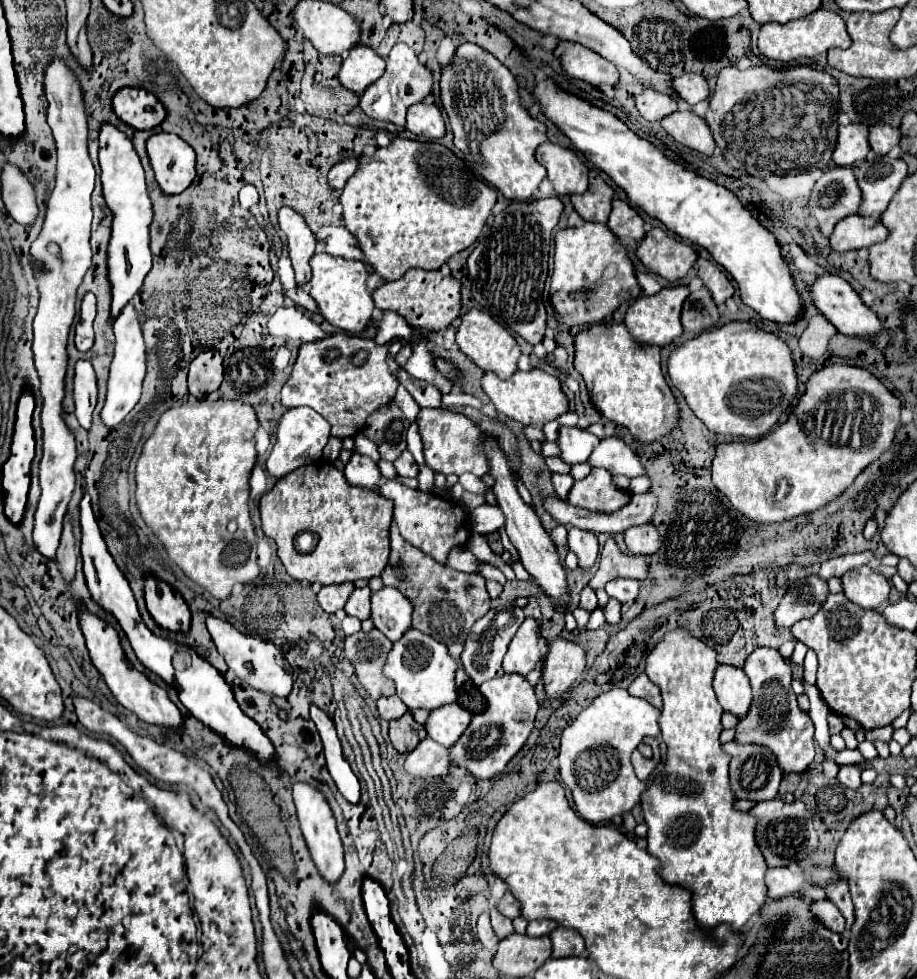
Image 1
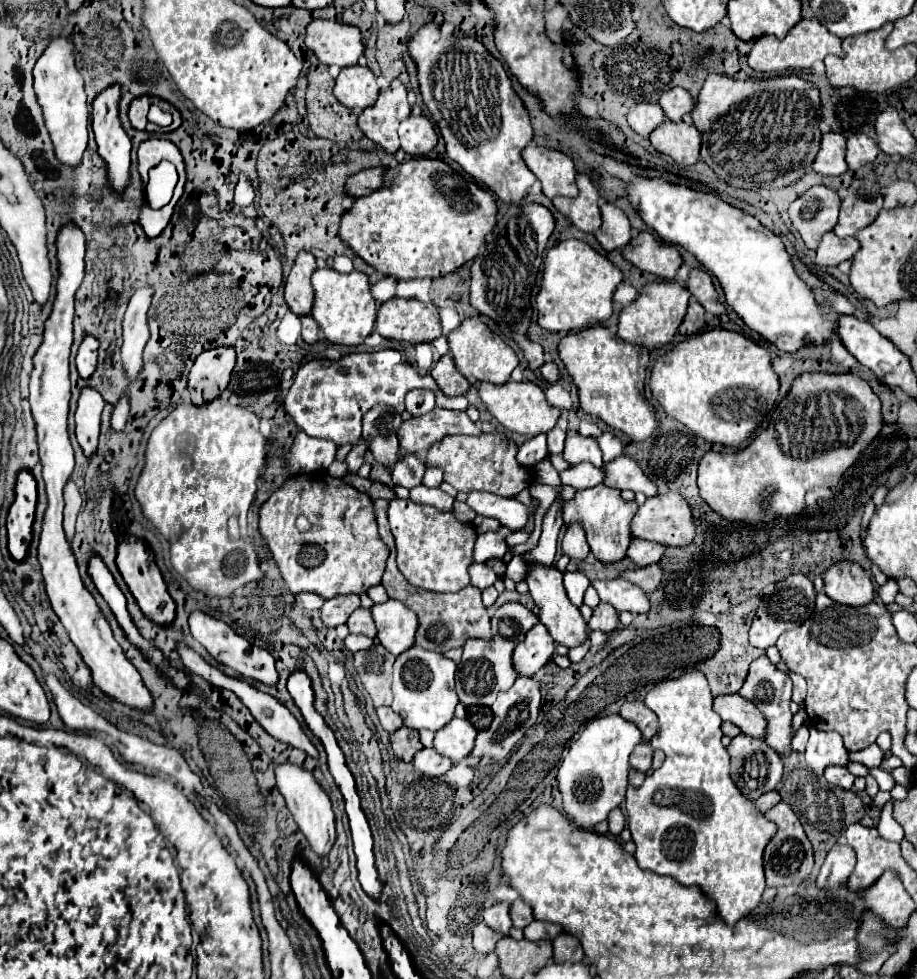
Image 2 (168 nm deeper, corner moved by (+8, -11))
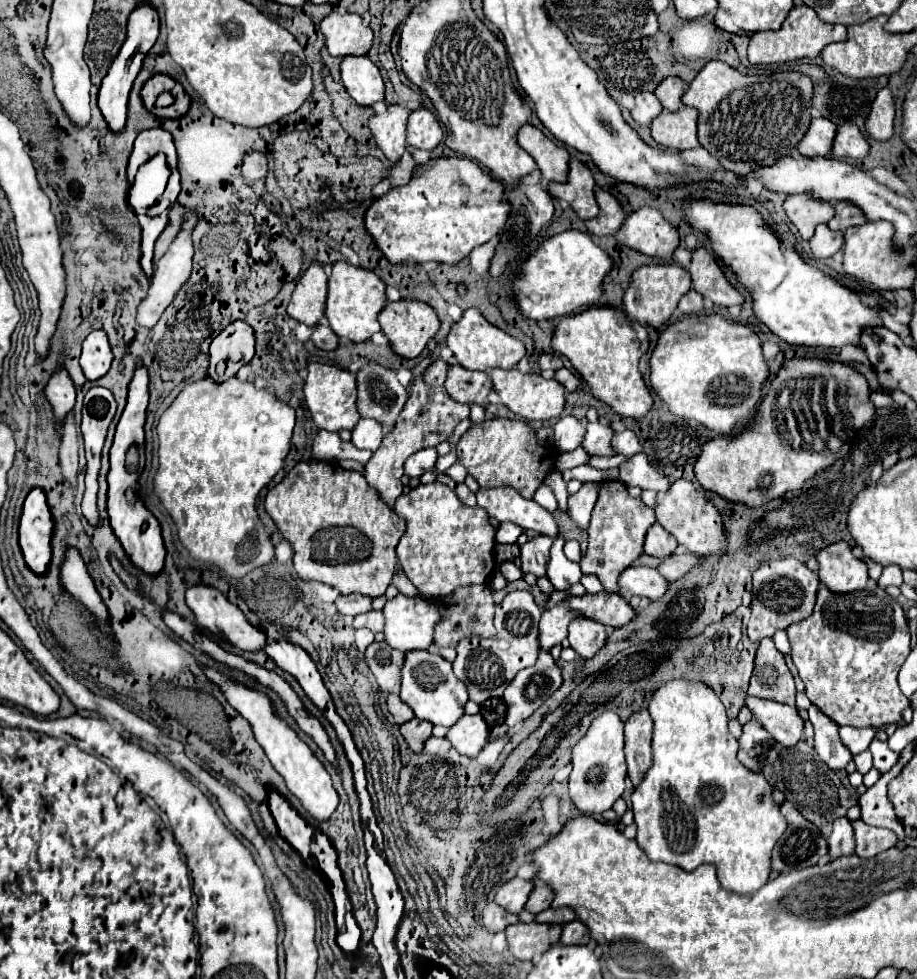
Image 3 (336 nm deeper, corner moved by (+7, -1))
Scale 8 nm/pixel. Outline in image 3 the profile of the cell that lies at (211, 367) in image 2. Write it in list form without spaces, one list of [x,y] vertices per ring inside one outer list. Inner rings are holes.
[[[237,320],[213,338],[209,348],[207,376],[215,382],[225,382],[237,374],[255,354],[255,338],[251,326]]]

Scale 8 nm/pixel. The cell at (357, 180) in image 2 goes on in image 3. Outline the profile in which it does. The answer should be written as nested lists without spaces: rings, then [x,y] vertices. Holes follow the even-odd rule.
[[[405,152],[405,156],[401,156],[401,160],[389,168],[389,174],[387,174],[387,180],[391,182],[391,186],[403,186],[409,182],[411,178],[411,172],[417,164],[413,162],[413,158],[409,156],[409,152]]]

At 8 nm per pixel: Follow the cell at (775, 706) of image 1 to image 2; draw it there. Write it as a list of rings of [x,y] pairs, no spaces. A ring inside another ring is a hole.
[[[760,656],[758,660],[754,660],[750,664],[750,672],[748,678],[740,690],[740,696],[744,696],[746,700],[754,702],[762,714],[768,720],[768,734],[766,734],[766,742],[778,750],[782,756],[790,754],[790,740],[792,740],[792,718],[793,713],[790,712],[790,696],[792,696],[792,680],[788,678],[788,674],[780,672],[770,660],[768,656]]]

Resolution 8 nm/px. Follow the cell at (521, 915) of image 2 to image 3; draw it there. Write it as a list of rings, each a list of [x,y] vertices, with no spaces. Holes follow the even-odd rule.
[[[535,882],[535,888],[533,888],[533,892],[529,894],[529,900],[527,900],[527,904],[525,904],[525,910],[531,912],[531,914],[537,914],[537,912],[549,908],[551,900],[553,900],[551,888],[545,886],[543,882]]]

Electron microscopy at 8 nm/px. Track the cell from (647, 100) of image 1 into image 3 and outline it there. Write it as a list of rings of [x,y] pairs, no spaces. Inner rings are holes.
[[[641,92],[635,98],[635,108],[631,110],[631,116],[639,124],[651,124],[651,120],[655,116],[659,116],[661,110],[663,110],[663,106],[653,92]]]

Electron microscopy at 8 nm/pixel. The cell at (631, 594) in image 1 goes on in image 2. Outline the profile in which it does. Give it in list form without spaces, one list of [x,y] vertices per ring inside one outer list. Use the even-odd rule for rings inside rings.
[[[614,578],[614,580],[596,580],[592,582],[592,586],[596,588],[598,596],[602,602],[612,604],[616,610],[628,610],[632,614],[642,614],[650,608],[650,600],[648,594],[622,578]]]

